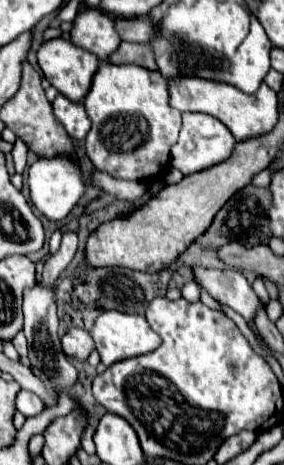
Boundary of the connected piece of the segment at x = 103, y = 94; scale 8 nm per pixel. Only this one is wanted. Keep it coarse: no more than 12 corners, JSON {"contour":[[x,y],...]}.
{"contour":[[104,63],[84,99],[86,155],[166,175],[180,111],[162,73]]}

